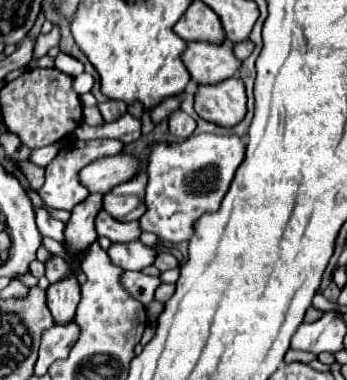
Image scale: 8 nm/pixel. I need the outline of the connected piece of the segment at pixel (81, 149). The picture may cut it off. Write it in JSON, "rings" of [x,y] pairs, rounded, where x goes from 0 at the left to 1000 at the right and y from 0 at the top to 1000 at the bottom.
{"rings":[[[210,366],[199,371],[182,397],[130,439],[130,487],[118,492],[112,513],[124,524],[124,534],[135,545],[159,545],[159,550],[193,550],[205,555],[222,534],[245,529],[251,524],[251,497],[228,482],[222,471],[222,450],[233,439],[245,439],[251,429],[285,418],[285,413],[308,413],[308,408],[337,408],[349,397],[354,376],[349,371],[331,371],[331,366],[256,366],[256,371],[228,371],[228,366]]]}

